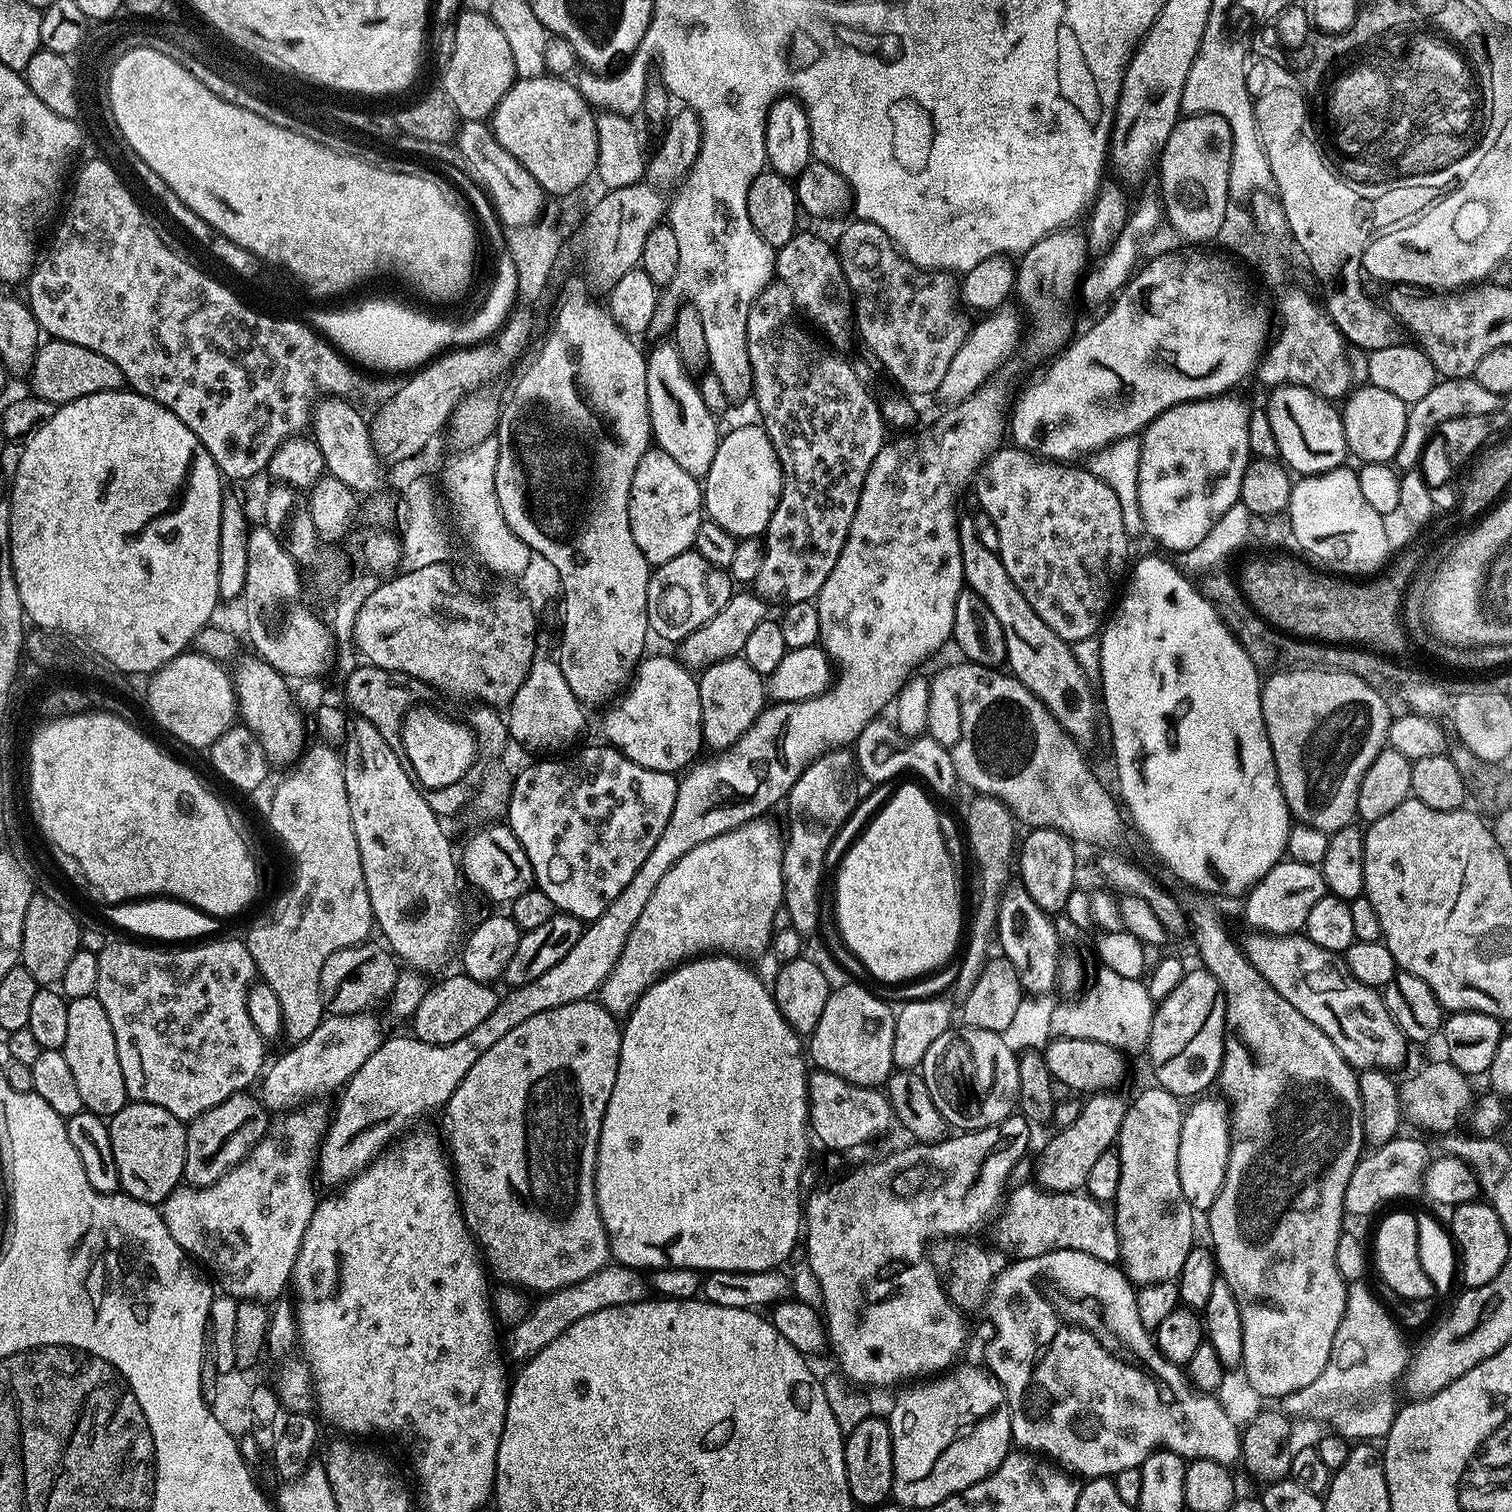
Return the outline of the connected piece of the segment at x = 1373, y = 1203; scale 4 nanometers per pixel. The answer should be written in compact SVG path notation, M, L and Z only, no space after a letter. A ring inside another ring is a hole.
M1401 1134L1395 1140L1383 1144L1381 1148L1369 1151L1356 1163L1354 1174L1350 1174L1344 1199L1345 1213L1349 1217L1368 1216L1371 1212L1379 1213L1381 1211L1379 1208L1391 1200L1421 1195L1429 1163L1427 1146L1407 1134Z

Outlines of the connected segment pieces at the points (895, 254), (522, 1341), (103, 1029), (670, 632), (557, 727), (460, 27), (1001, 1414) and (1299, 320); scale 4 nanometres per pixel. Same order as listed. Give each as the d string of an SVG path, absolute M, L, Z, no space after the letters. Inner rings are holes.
M859 218L853 219L853 221L853 224L850 225L840 236L838 255L842 270L846 274L848 288L852 291L854 297L854 322L858 331L859 339L860 336L864 339L865 346L876 355L877 362L880 363L894 379L896 379L896 384L900 387L897 389L903 390L905 393L911 394L913 397L931 397L938 390L939 383L942 378L945 377L946 370L949 369L950 362L954 359L954 354L958 352L959 347L962 346L970 331L970 321L968 322L967 318L964 317L963 310L960 309L960 306L962 307L961 285L958 283L957 277L951 272L920 268L914 262L907 260L903 252L896 247L896 243L894 243L886 234L886 230L882 230L876 224L871 224L870 222L866 222Z
M609 1262L603 1268L594 1270L590 1278L582 1278L582 1282L558 1288L547 1293L542 1301L538 1300L533 1305L530 1315L513 1327L512 1350L522 1357L522 1360L527 1359L538 1350L544 1349L570 1326L574 1326L578 1318L586 1318L586 1314L598 1314L598 1310L606 1310L610 1306L626 1306L642 1302L649 1299L649 1296L650 1280L641 1269Z
M96 995L68 1000L66 1042L62 1051L74 1073L74 1082L82 1093L82 1102L87 1111L110 1118L129 1103L126 1082L122 1078L122 1066L118 1066L118 1046L114 1042L114 1030L110 1026L106 1006L102 1006Z
M683 552L653 571L648 583L648 627L664 640L679 642L710 622L733 595L734 581L725 569L711 564L701 552Z
M537 654L532 660L526 682L518 688L506 712L509 737L528 752L540 752L536 754L567 753L586 728L585 707L570 690L559 663L544 654Z
M461 11L455 18L452 34L455 42L452 55L443 61L443 95L450 98L461 121L487 121L500 107L504 96L513 91L512 83L517 83L518 80L510 45L487 11Z
M956 1368L937 1380L904 1388L897 1394L892 1404L892 1416L889 1415L887 1421L892 1432L891 1499L901 1509L927 1510L941 1504L946 1498L982 1482L1007 1458L1014 1444L1012 1411L1008 1408L1003 1386L991 1372L980 1368Z
M1308 295L1305 300L1296 300L1296 308L1288 308L1288 316L1282 320L1284 333L1276 345L1273 343L1267 349L1258 366L1258 377L1267 386L1297 384L1309 388L1311 392L1317 392L1325 400L1336 402L1347 397L1353 387L1352 368L1344 353L1344 335L1336 329L1336 324L1328 317L1327 311L1317 301L1316 304L1315 299Z

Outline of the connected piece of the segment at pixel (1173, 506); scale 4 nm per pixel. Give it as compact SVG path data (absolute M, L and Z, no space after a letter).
M1221 394L1217 397L1208 397L1207 400L1194 400L1190 403L1176 404L1170 410L1164 411L1162 415L1153 420L1144 430L1140 441L1140 458L1138 466L1138 502L1140 513L1144 519L1144 527L1147 535L1152 535L1164 548L1173 548L1176 552L1188 552L1199 549L1206 537L1212 533L1212 529L1230 510L1238 503L1240 491L1242 490L1242 474L1246 470L1248 461L1252 458L1249 450L1249 414L1251 407L1242 402L1234 394Z

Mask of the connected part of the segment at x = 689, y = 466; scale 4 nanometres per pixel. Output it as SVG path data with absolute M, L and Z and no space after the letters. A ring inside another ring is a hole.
M672 342L660 345L647 355L646 386L655 447L662 449L682 470L702 480L709 473L714 454L720 445L722 428L716 425L716 416L708 409L702 393L684 369L678 350Z

